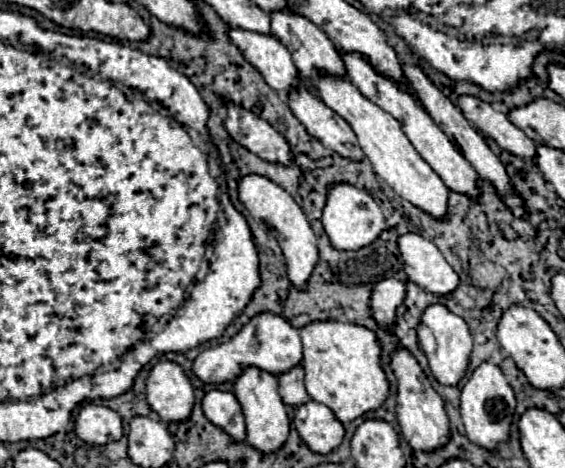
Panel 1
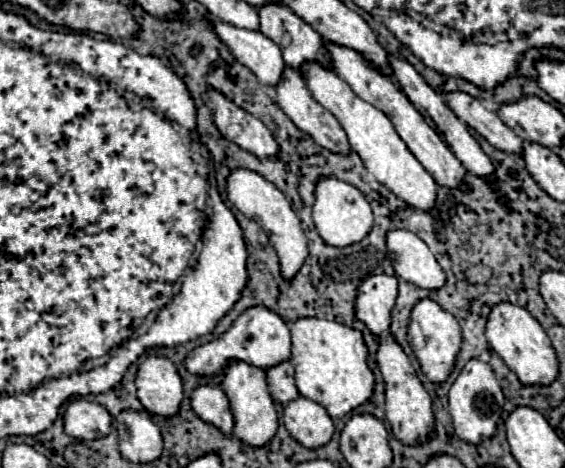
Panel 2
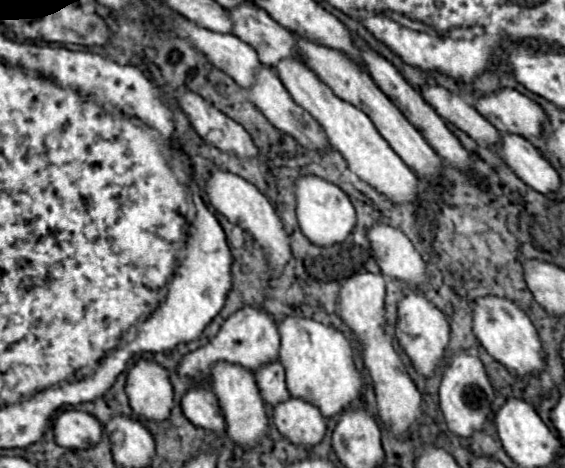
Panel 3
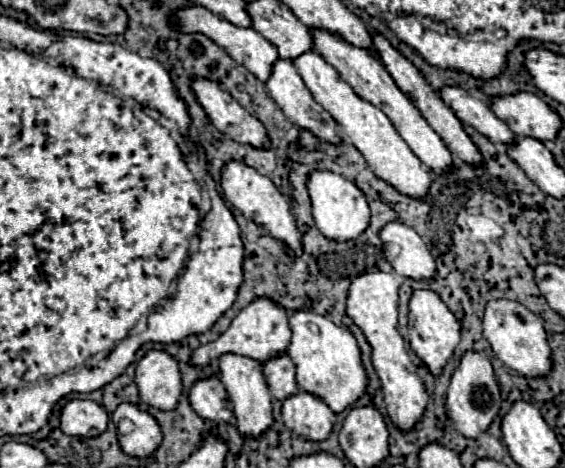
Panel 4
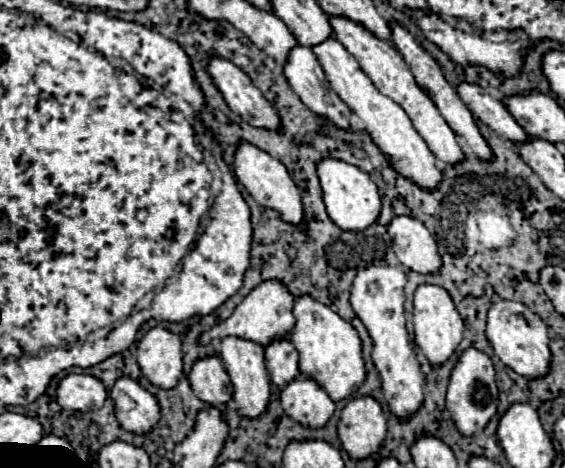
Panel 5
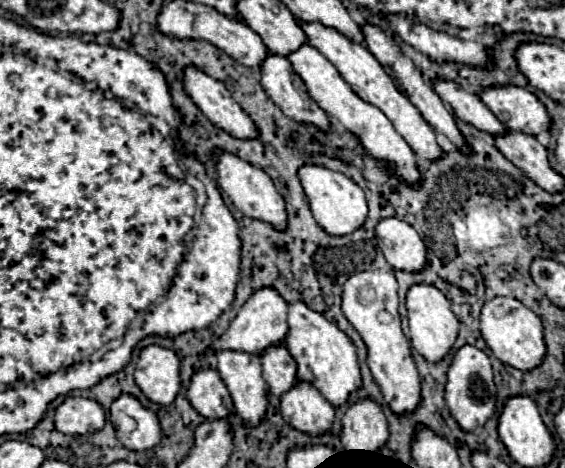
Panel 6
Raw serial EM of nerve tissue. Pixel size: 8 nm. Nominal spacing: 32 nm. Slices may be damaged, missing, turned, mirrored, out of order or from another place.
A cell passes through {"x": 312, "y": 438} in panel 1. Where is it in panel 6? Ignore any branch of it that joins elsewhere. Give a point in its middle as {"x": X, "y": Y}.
{"x": 303, "y": 408}

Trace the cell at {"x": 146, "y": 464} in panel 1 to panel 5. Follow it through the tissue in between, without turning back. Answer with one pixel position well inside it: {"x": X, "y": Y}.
{"x": 144, "y": 418}

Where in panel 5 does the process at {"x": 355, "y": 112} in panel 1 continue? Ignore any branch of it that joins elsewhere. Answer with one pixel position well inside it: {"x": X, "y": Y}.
{"x": 385, "y": 121}

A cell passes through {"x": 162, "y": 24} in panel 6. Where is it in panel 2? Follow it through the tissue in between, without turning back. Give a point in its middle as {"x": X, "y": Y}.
{"x": 251, "y": 48}

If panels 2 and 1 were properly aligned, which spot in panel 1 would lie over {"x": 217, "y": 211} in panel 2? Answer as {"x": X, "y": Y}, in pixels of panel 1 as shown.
{"x": 226, "y": 213}

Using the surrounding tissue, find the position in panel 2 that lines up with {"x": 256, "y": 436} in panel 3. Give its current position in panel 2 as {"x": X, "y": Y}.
{"x": 263, "y": 432}

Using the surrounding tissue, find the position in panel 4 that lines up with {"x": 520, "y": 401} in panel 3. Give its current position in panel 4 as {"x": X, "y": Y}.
{"x": 529, "y": 407}

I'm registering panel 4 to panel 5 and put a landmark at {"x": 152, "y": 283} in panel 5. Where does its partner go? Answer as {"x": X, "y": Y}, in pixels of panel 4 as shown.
{"x": 145, "y": 303}

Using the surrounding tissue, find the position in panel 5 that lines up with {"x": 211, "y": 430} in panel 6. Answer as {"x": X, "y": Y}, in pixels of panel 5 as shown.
{"x": 210, "y": 414}

